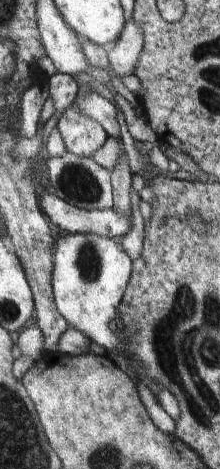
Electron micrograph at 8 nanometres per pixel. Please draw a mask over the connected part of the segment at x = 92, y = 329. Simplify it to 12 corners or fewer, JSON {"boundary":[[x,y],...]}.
{"boundary":[[98,235],[54,245],[56,311],[134,385],[114,319],[132,275]]}

